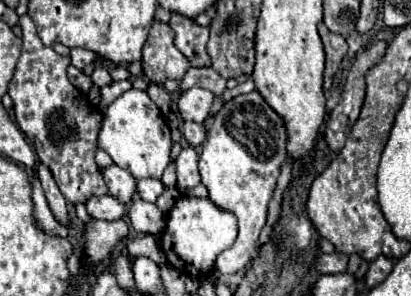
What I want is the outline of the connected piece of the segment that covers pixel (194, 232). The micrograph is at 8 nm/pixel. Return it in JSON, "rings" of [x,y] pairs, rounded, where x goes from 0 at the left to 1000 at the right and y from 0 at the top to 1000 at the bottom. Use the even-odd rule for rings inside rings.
{"rings":[[[438,659],[423,686],[423,699],[409,713],[409,794],[418,801],[418,841],[428,861],[448,882],[448,922],[462,929],[506,929],[521,909],[526,868],[564,834],[579,794],[579,740],[560,713],[545,713],[540,699],[526,699],[506,666],[462,666]]]}

